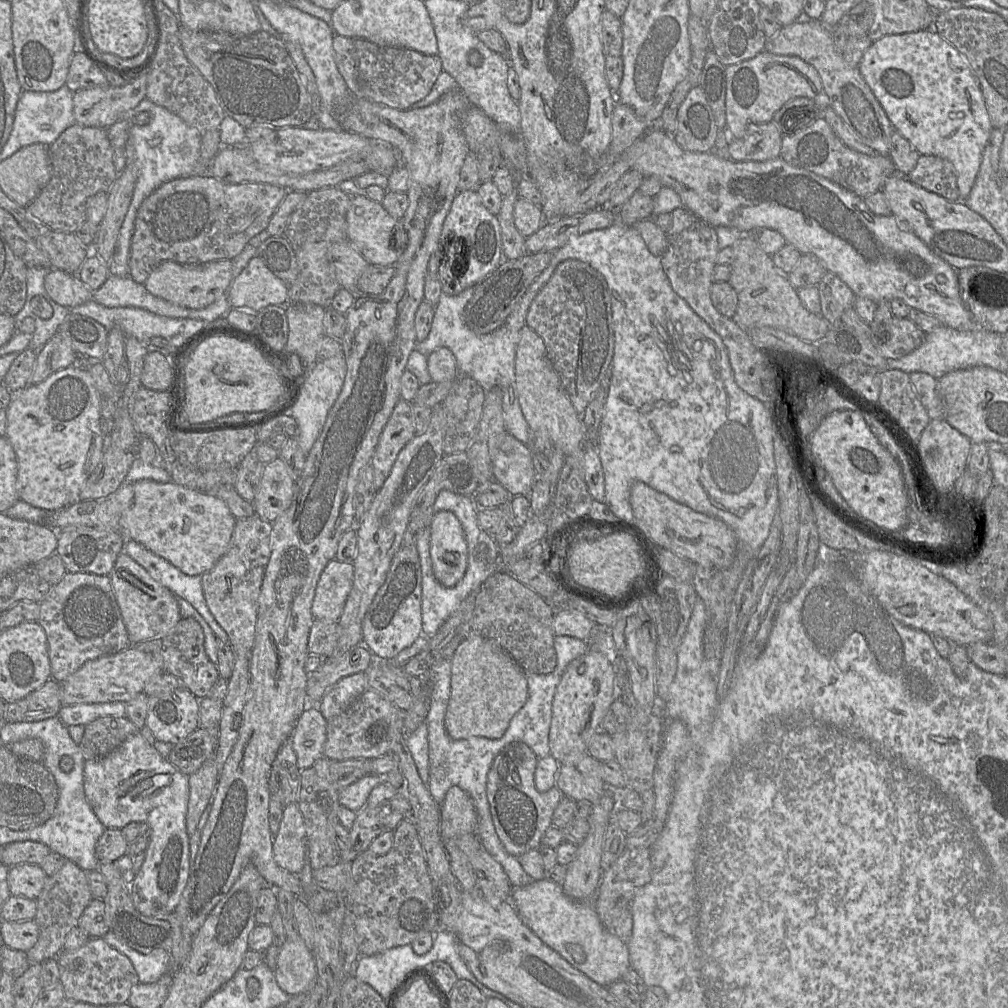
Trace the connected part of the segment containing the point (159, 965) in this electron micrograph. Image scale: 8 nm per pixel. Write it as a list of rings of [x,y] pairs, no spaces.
[[[111,930],[105,933],[103,939],[111,947],[117,949],[130,959],[141,983],[156,982],[163,975],[173,971],[172,958],[168,951],[162,947],[143,954],[131,948]]]

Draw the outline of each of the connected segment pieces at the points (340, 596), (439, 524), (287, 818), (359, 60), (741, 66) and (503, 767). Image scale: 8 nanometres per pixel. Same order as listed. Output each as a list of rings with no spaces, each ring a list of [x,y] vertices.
[[[332,559],[318,580],[311,607],[314,619],[338,622],[353,584],[352,563]]]
[[[442,510],[432,515],[430,556],[434,576],[443,586],[453,587],[464,576],[467,542],[460,521],[450,511]]]
[[[297,803],[288,804],[273,839],[276,863],[292,873],[302,870],[308,858],[308,845],[303,816]]]
[[[340,35],[334,36],[332,47],[336,67],[355,97],[397,109],[409,109],[426,97],[443,71],[438,55],[426,55],[408,48],[377,45]]]
[[[763,50],[758,55],[756,55],[751,59],[742,61],[737,64],[726,66],[726,101],[725,101],[726,121],[727,121],[726,127],[729,127],[731,129],[731,131],[733,132],[736,138],[741,138],[746,134],[746,131],[748,130],[750,125],[757,125],[757,124],[762,124],[762,123],[772,121],[775,113],[788,101],[797,97],[807,97],[813,99],[822,90],[823,90],[823,84],[822,84],[821,77],[813,65],[811,65],[810,63],[804,61],[803,59],[797,56],[777,55],[768,52],[766,50]]]
[[[514,741],[506,745],[495,757],[487,775],[486,793],[492,821],[496,833],[508,853],[519,857],[542,845],[542,837],[552,825],[552,815],[564,794],[556,785],[546,792],[539,792],[534,783],[534,773],[538,758],[531,748],[523,742]]]

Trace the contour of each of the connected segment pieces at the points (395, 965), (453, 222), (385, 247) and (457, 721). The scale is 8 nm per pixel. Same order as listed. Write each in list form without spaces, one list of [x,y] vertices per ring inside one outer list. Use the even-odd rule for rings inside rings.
[[[440,928],[435,932],[433,946],[427,953],[418,955],[414,952],[412,946],[408,944],[393,947],[371,956],[360,956],[358,960],[352,963],[349,975],[355,976],[359,981],[370,985],[385,999],[409,970],[417,966],[430,967],[435,961],[443,961],[441,955],[448,957],[447,950],[449,945],[453,945],[455,951],[457,951],[459,942],[456,935]]]
[[[466,190],[457,192],[444,220],[439,247],[443,247],[443,252],[448,257],[448,265],[450,260],[449,245],[452,240],[455,242],[453,243],[455,247],[459,245],[463,249],[464,243],[466,243],[467,256],[464,259],[465,267],[459,268],[463,269],[457,275],[460,278],[453,277],[452,270],[449,269],[448,271],[443,258],[439,267],[439,281],[442,292],[448,295],[458,295],[465,289],[475,286],[491,274],[504,259],[498,218],[485,208],[477,191]]]
[[[366,195],[351,196],[346,222],[348,241],[370,265],[394,265],[406,248],[408,238],[402,220],[391,217],[381,202]]]
[[[480,635],[462,639],[451,658],[451,666],[451,694],[445,715],[447,734],[455,740],[472,736],[501,738],[512,717],[524,706],[528,698],[527,679],[522,668],[498,642]]]

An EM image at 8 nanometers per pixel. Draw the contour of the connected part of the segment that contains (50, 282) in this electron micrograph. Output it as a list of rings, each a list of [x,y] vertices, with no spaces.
[[[51,268],[44,280],[48,296],[57,304],[74,308],[93,299],[93,292],[78,277],[65,271]]]

